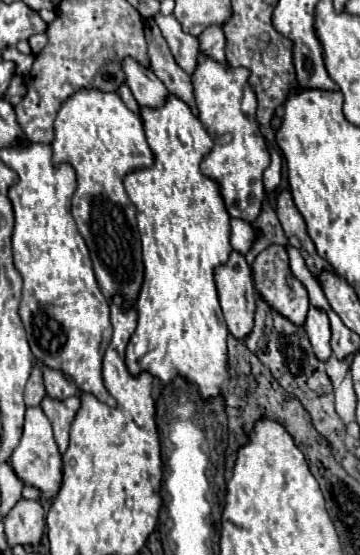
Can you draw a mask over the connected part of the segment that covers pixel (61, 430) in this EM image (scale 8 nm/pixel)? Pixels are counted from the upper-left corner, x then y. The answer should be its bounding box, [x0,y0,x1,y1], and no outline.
[41,395,81,453]

